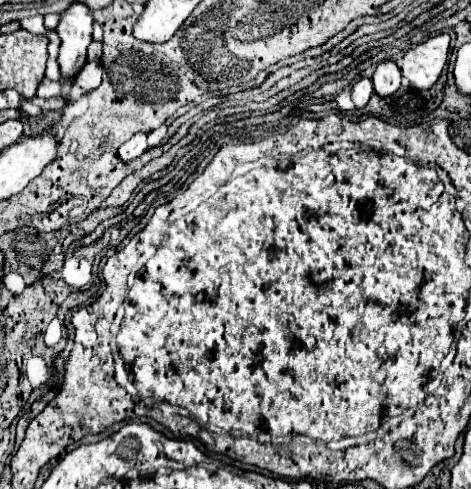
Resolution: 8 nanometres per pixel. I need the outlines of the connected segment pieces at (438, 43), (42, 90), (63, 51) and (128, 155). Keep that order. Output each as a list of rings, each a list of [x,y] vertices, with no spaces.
[[[446,32],[412,46],[400,60],[402,76],[416,90],[432,88],[448,62],[448,48],[450,36]]]
[[[44,78],[36,96],[44,98],[44,100],[50,100],[50,98],[60,98],[62,96],[62,90],[64,90],[64,84],[68,84],[66,80],[50,80],[50,78]]]
[[[72,2],[60,16],[56,32],[62,40],[58,64],[62,76],[72,76],[80,72],[86,64],[86,48],[92,42],[92,12],[82,2]]]
[[[146,132],[134,134],[128,142],[124,142],[124,144],[118,148],[118,156],[120,156],[124,162],[128,162],[128,160],[132,160],[132,158],[138,158],[142,152],[148,150],[146,136],[148,136]]]

